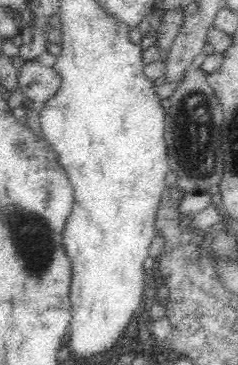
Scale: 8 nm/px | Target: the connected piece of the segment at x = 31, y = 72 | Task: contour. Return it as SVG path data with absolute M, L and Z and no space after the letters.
M27 60L20 68L17 77L23 95L31 99L36 107L54 97L60 87L60 74L38 60Z

